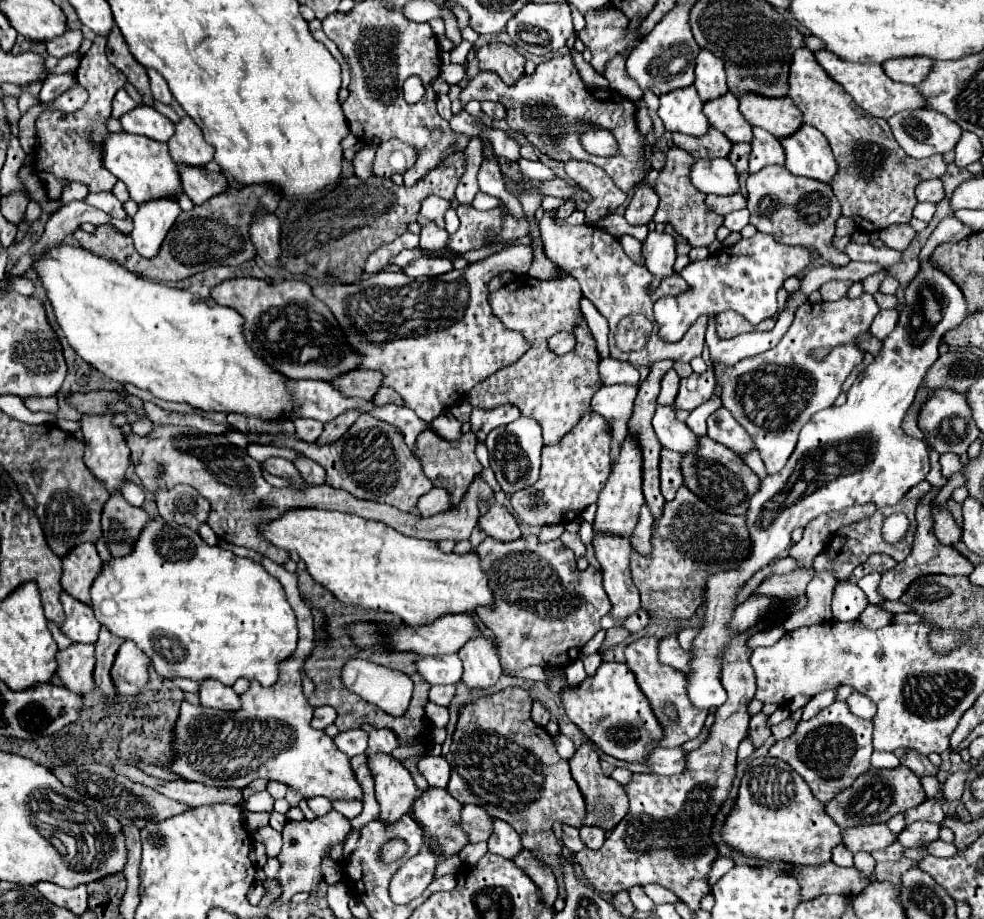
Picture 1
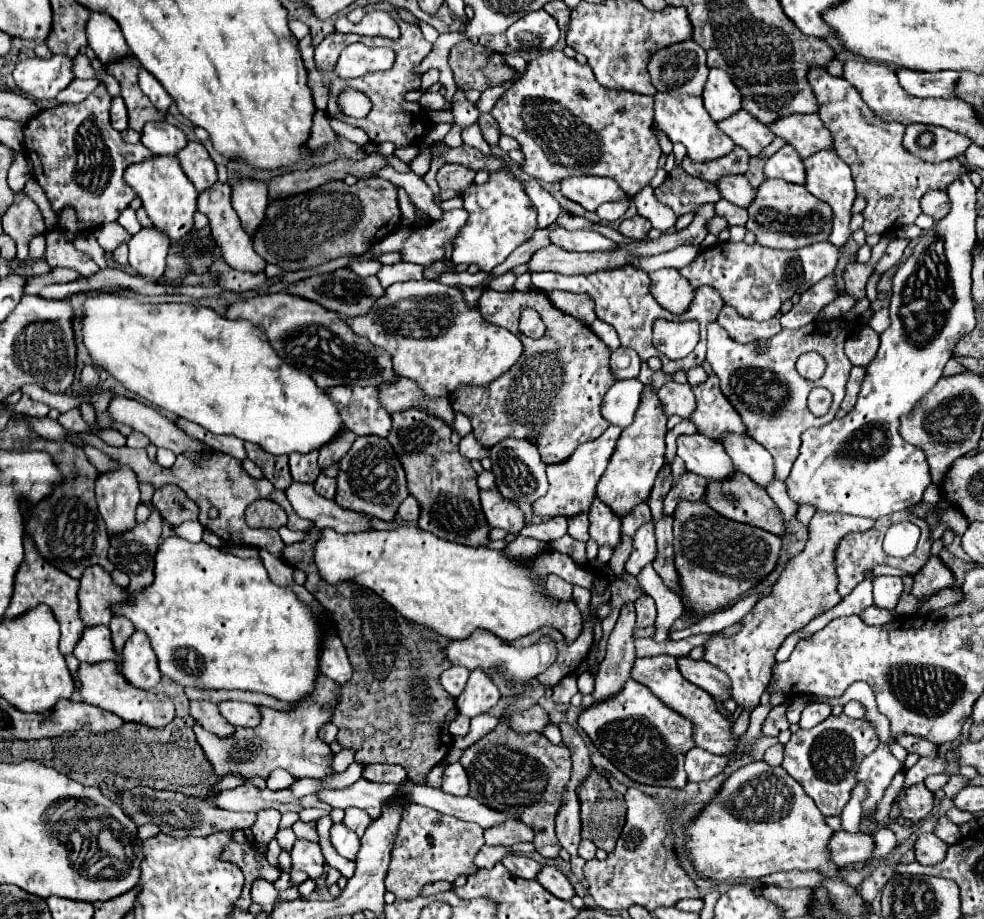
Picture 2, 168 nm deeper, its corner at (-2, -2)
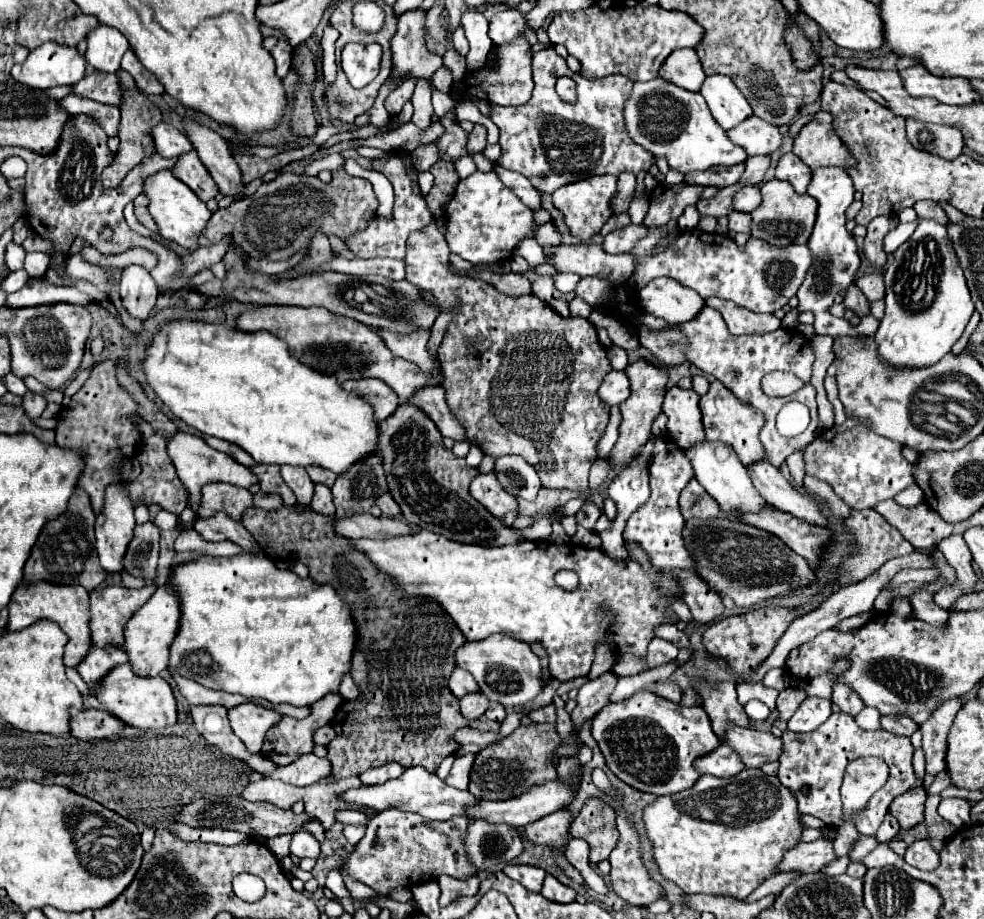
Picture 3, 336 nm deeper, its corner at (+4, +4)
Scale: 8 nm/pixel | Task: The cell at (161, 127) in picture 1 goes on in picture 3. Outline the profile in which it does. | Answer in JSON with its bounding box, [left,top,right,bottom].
[152,121,192,157]

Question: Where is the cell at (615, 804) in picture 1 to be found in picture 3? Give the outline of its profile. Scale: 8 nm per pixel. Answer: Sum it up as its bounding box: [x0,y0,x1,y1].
[570,797,618,865]

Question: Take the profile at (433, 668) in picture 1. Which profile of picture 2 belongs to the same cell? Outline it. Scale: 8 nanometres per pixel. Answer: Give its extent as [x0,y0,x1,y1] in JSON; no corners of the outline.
[440,665,470,697]

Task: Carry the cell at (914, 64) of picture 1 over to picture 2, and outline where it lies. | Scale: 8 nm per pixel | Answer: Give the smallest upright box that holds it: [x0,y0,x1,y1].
[898,69,960,99]

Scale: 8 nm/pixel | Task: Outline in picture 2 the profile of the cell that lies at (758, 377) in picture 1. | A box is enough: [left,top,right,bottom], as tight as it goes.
[706,317,860,481]

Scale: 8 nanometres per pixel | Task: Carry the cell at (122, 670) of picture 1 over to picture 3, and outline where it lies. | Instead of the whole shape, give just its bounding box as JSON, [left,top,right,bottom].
[124,587,180,677]

